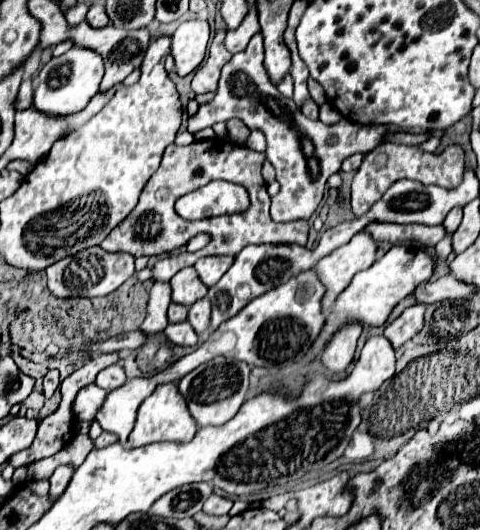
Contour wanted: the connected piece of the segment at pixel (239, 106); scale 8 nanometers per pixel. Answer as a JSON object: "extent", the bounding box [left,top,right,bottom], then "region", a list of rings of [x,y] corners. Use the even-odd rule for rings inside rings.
{"extent":[187,32,387,222],"region":[[[261,32],[251,38],[251,42],[247,44],[247,48],[243,52],[233,54],[233,58],[223,66],[215,98],[207,104],[201,104],[199,110],[193,116],[189,116],[189,128],[187,130],[191,134],[195,134],[203,128],[213,126],[215,122],[225,122],[225,120],[235,118],[235,116],[241,118],[245,122],[245,126],[259,128],[267,138],[266,159],[271,162],[272,166],[275,166],[277,182],[281,184],[279,194],[275,194],[273,202],[271,202],[271,220],[275,220],[275,222],[291,222],[291,220],[299,220],[299,218],[309,220],[313,216],[313,212],[317,210],[321,198],[323,198],[327,178],[333,172],[339,172],[341,162],[347,156],[353,156],[357,152],[361,152],[361,154],[371,152],[375,146],[381,144],[383,134],[387,132],[383,126],[363,126],[363,124],[357,124],[357,122],[351,122],[351,120],[341,120],[335,126],[327,126],[321,120],[309,120],[307,116],[303,116],[299,112],[299,108],[295,106],[295,102],[285,98],[277,90],[277,86],[271,82],[271,78],[269,78],[269,74],[263,66],[263,36],[261,36]],[[309,160],[315,160],[315,174],[313,174],[313,168],[309,166]]]}

